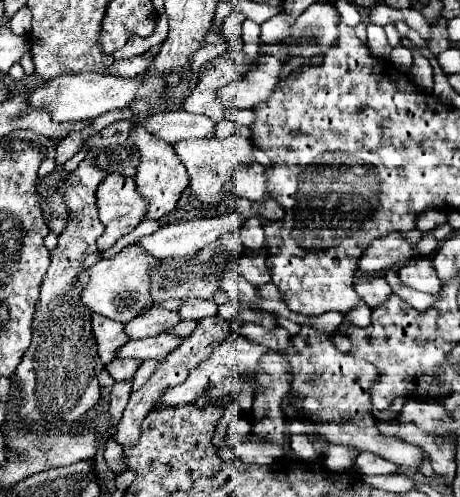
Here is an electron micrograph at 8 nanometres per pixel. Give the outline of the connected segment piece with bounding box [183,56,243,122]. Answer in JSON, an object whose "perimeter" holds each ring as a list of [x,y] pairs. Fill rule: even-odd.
{"perimeter":[[[219,56],[215,60],[205,62],[204,66],[199,83],[185,100],[183,108],[189,112],[205,114],[213,122],[221,122],[231,114],[231,110],[221,104],[219,90],[229,82],[243,78],[243,74],[235,66],[235,56]]]}

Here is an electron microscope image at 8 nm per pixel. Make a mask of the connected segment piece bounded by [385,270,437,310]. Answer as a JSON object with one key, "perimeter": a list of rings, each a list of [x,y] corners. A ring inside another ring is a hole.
{"perimeter":[[[393,270],[385,272],[385,280],[387,280],[387,284],[393,288],[393,292],[397,296],[401,296],[407,304],[411,304],[417,310],[427,310],[429,306],[433,306],[437,302],[437,296],[433,296],[433,294],[423,294],[423,292],[411,290],[409,286],[403,286],[401,280],[397,280],[397,274]]]}

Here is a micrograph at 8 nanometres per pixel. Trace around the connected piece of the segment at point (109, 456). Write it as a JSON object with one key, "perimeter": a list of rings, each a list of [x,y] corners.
{"perimeter":[[[109,439],[106,442],[104,459],[106,460],[110,471],[115,475],[121,475],[128,469],[123,462],[123,449],[113,439]]]}

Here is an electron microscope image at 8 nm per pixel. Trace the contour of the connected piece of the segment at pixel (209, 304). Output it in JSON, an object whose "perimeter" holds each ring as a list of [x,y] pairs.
{"perimeter":[[[185,300],[181,302],[177,314],[181,316],[181,320],[203,320],[203,318],[211,318],[217,314],[217,304],[213,300]]]}

